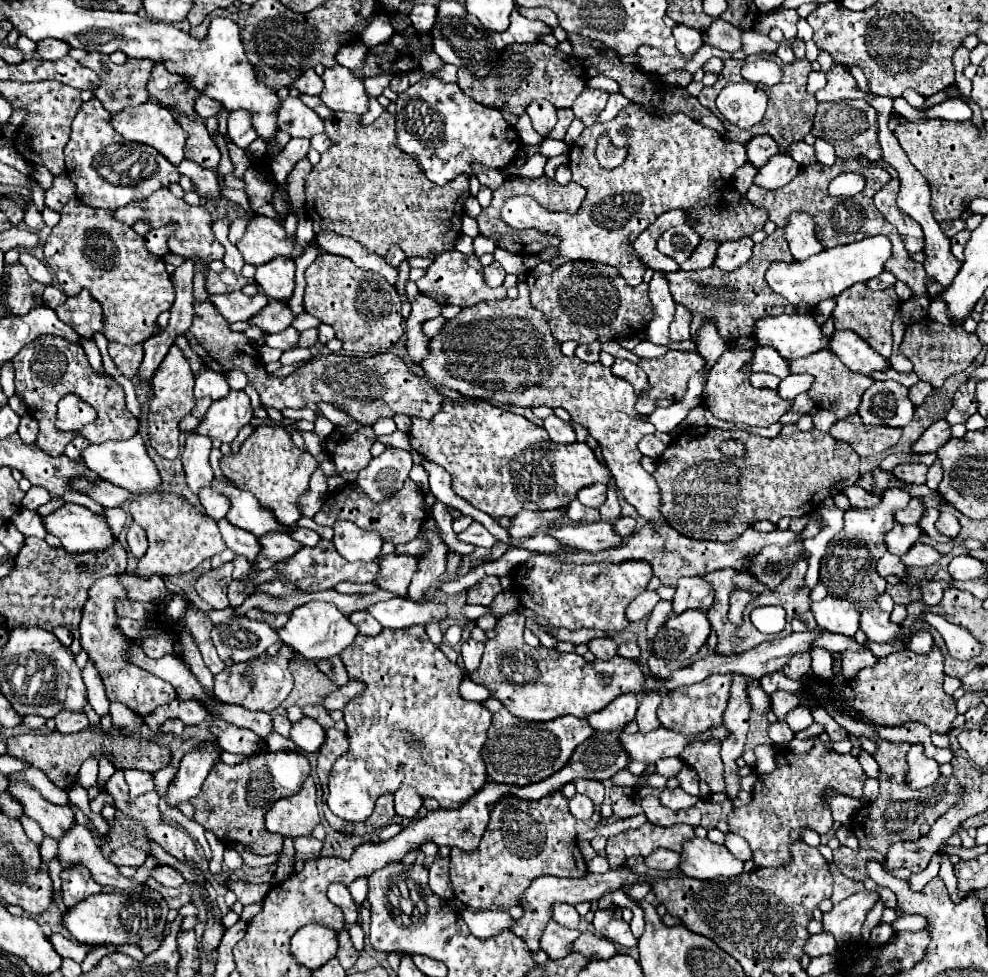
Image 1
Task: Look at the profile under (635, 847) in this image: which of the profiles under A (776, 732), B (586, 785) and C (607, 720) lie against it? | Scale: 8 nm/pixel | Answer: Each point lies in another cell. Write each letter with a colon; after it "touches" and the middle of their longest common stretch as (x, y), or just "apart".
A: apart
B: apart
C: apart

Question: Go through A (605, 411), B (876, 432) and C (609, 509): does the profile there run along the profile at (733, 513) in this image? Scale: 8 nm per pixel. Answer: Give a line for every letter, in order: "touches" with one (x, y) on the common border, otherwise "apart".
A: touches (661, 500)
B: touches (846, 442)
C: apart

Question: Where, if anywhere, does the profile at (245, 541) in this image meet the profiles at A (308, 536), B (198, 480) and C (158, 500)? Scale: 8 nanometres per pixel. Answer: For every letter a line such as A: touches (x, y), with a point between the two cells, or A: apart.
A: apart
B: apart
C: touches (221, 536)

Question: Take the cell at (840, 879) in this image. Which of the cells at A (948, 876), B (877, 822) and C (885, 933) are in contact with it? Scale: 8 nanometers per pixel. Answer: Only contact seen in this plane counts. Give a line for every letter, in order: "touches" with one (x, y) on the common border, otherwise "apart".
A: apart
B: apart
C: apart

